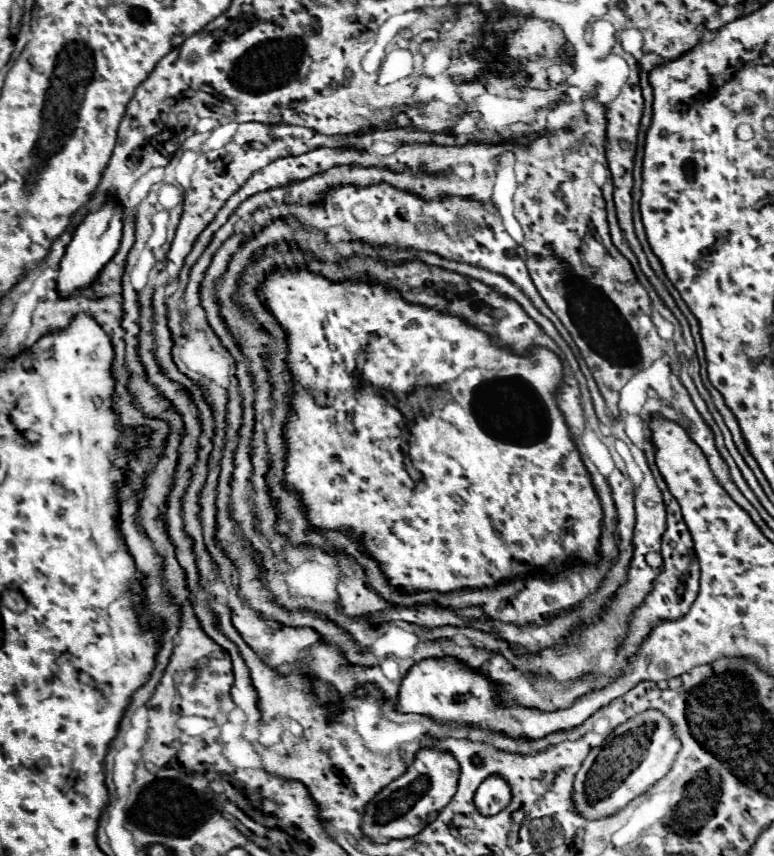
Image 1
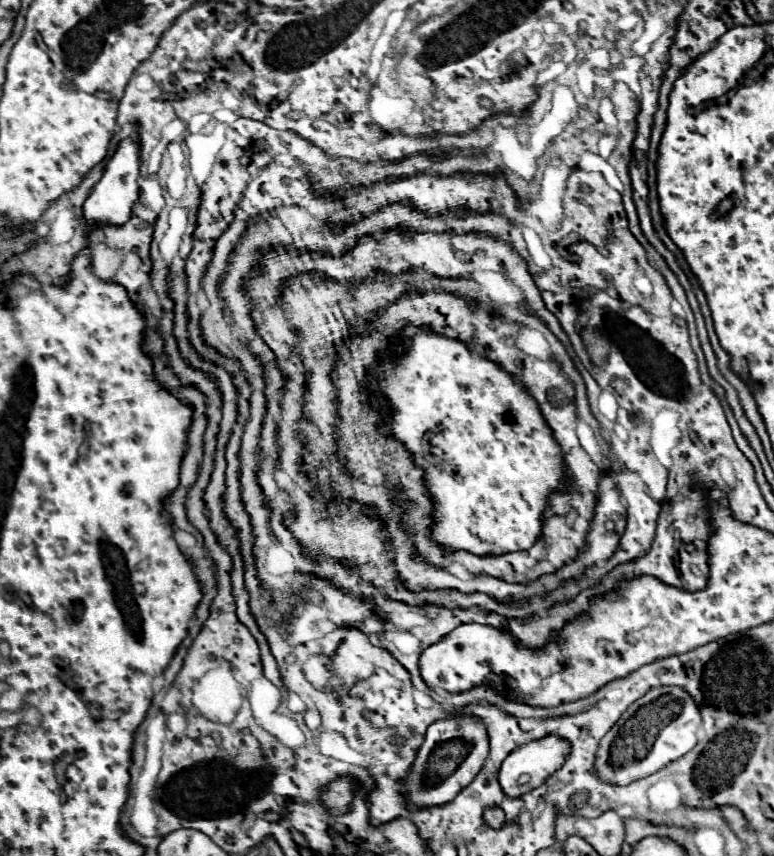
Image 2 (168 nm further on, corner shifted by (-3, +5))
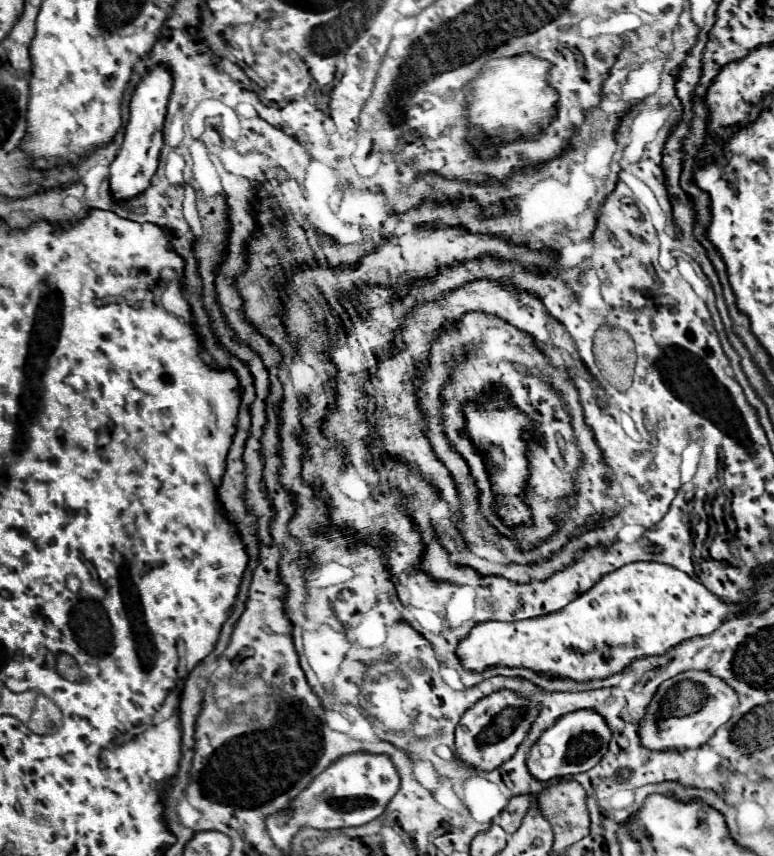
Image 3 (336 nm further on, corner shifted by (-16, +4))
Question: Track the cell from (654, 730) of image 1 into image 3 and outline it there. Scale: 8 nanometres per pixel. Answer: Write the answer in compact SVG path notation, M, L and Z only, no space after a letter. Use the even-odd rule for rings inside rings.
M698 669L684 671L676 677L666 679L658 687L638 733L642 745L646 745L648 749L696 749L704 745L716 733L716 729L732 717L736 707L736 691L724 679Z

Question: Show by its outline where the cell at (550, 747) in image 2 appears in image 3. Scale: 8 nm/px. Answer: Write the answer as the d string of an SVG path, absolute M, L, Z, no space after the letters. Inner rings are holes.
M578 709L566 713L532 745L528 755L528 769L538 781L550 781L552 777L566 777L588 771L600 763L608 751L610 739L612 733L608 729L608 723L594 709Z

